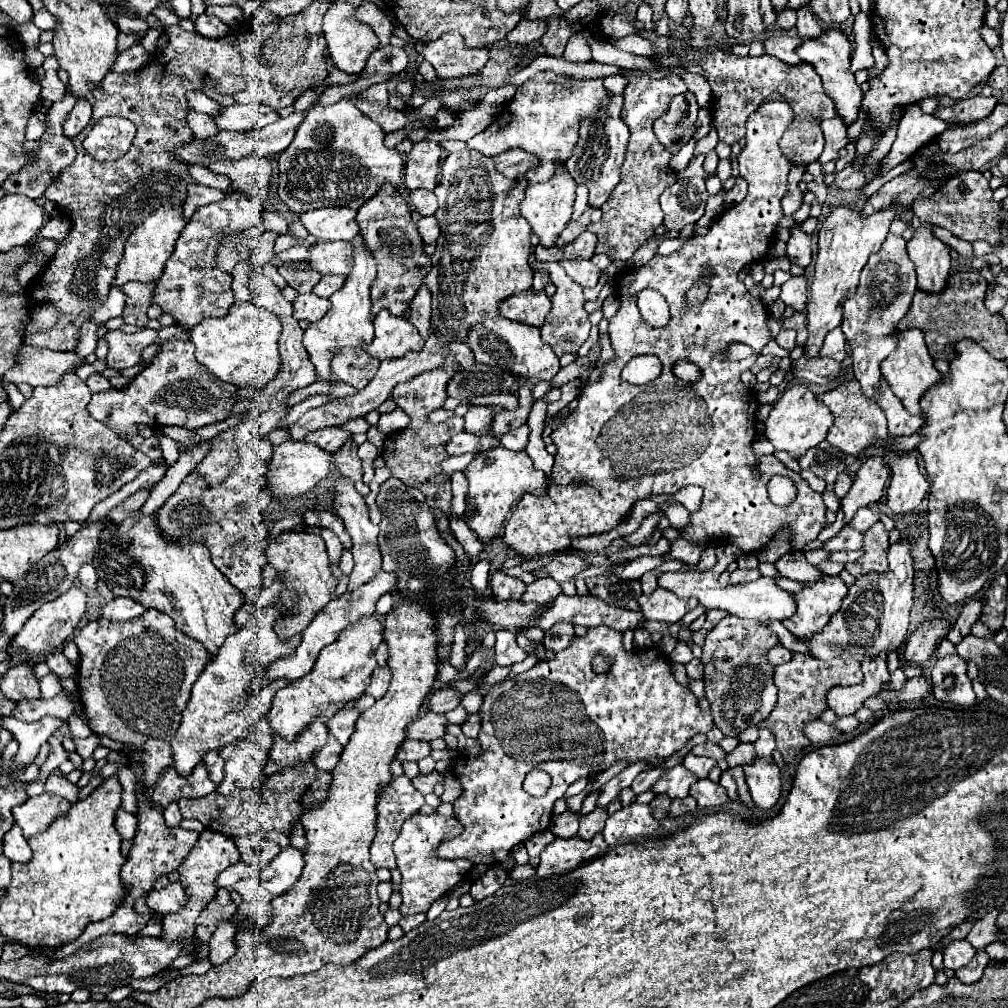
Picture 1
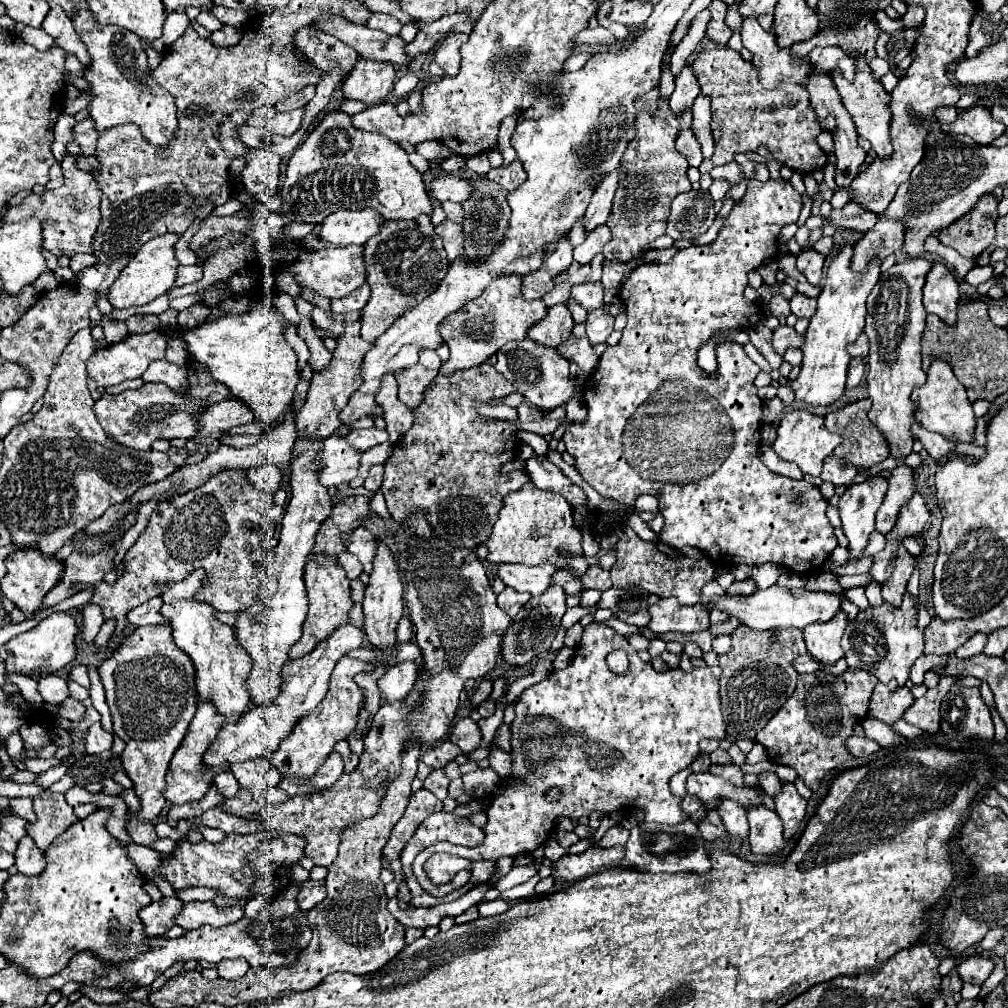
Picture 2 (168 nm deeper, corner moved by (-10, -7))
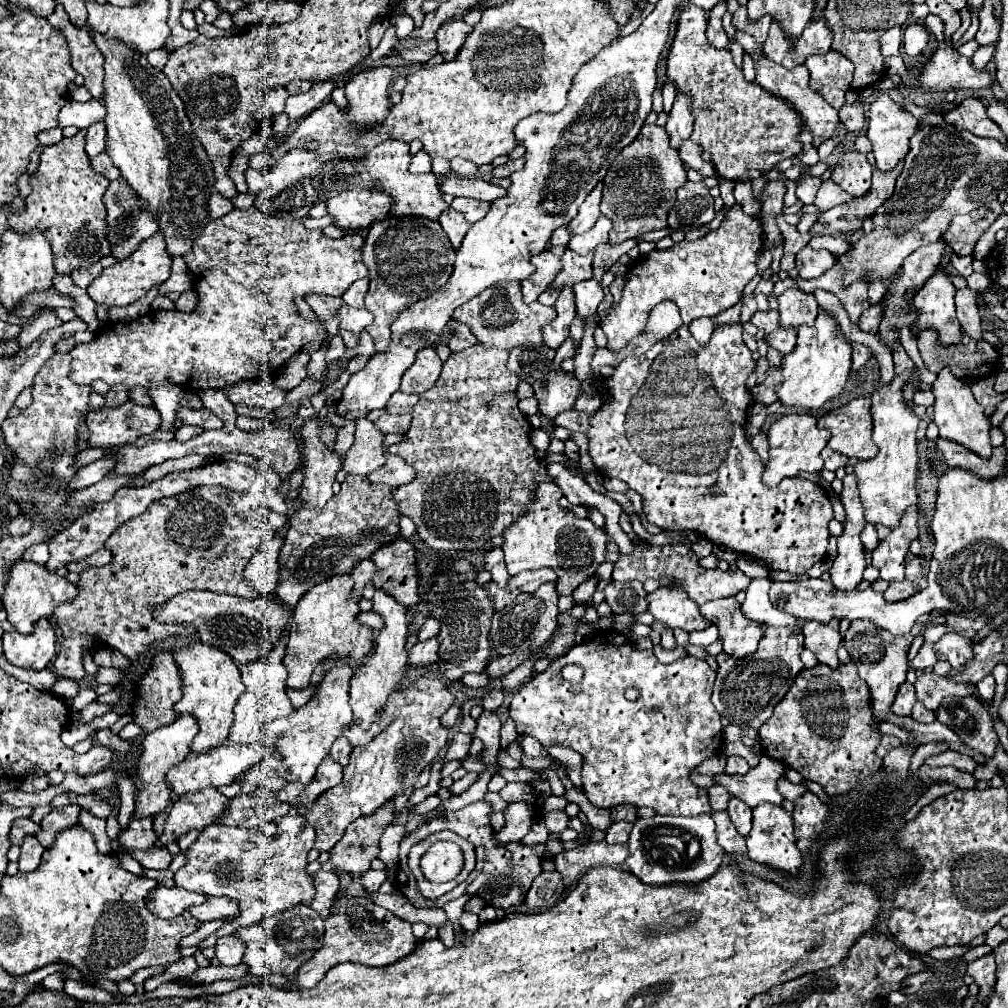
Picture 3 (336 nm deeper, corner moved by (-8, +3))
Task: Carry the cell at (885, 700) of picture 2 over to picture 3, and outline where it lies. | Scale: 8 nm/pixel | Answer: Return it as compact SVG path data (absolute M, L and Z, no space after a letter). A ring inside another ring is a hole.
M903 683L899 687L899 693L895 697L895 703L891 707L891 711L895 715L911 715L911 707L915 705L917 697L915 697L915 687L911 683Z

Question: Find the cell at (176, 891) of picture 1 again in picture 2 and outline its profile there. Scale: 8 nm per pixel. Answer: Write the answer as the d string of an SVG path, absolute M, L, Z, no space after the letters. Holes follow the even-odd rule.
M215 897L213 901L189 901L183 903L181 913L177 913L175 925L183 929L197 929L201 925L223 927L243 917L245 903L247 901L227 901L223 897Z

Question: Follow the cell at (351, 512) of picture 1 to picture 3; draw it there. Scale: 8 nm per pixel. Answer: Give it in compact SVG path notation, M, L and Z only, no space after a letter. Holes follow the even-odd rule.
M377 589L375 597L373 597L373 611L383 617L385 627L379 631L371 655L367 655L361 661L361 665L355 669L355 675L351 679L349 703L351 703L351 709L353 709L353 721L349 725L351 735L347 739L351 741L353 747L367 745L373 737L377 737L377 731L381 731L379 721L381 721L381 715L387 707L387 701L393 695L393 691L401 689L401 681L405 679L405 673L407 673L407 651L405 651L407 625L409 625L407 617L405 617L407 607L397 603L385 591Z

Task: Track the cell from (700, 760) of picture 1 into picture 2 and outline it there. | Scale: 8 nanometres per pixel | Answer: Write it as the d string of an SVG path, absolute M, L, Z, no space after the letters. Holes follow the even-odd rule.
M711 765L709 773L727 779L733 785L743 785L743 771L737 765L725 765L725 767L723 765Z

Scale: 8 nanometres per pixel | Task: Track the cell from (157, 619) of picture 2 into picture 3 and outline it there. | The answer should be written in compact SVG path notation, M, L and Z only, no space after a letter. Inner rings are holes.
M185 591L169 599L163 607L153 607L155 619L161 623L189 623L197 627L199 639L231 655L237 667L265 659L281 631L289 625L291 617L273 601L273 595L257 595L255 599L241 599L237 595L219 595L211 591Z

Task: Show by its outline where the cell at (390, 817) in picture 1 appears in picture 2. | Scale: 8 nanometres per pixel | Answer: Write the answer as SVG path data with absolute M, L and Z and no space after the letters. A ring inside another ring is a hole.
M425 789L415 791L415 793L411 795L411 799L409 799L409 805L407 805L403 817L401 817L399 823L393 827L391 837L389 837L387 845L383 847L383 857L385 857L385 861L387 861L387 863L395 861L395 859L401 855L403 847L407 845L407 841L413 837L413 833L415 833L415 829L419 827L419 823L421 823L427 815L431 815L431 813L435 813L435 811L441 811L441 807L443 807L443 801L439 801L439 799L437 799L435 795L431 795L429 791L425 791Z

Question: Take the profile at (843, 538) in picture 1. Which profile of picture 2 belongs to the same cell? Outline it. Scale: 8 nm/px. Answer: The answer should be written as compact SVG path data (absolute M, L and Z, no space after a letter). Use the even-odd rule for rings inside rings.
M873 531L871 537L869 537L869 543L867 543L867 549L863 551L863 557L873 557L873 555L877 555L883 547L885 547L885 537L879 535L877 531Z

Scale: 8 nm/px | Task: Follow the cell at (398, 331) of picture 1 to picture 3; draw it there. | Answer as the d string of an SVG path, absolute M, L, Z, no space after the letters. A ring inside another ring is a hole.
M423 347L417 351L415 363L405 371L401 379L401 391L403 393L415 393L421 395L427 389L433 387L441 373L441 359L435 351L435 347Z

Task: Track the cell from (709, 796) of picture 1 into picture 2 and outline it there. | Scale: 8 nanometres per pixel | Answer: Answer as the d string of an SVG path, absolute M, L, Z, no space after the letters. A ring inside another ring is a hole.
M721 799L717 805L717 813L721 815L721 821L725 825L725 829L741 839L747 839L749 835L749 825L747 825L747 817L745 817L745 809L733 801L733 799Z

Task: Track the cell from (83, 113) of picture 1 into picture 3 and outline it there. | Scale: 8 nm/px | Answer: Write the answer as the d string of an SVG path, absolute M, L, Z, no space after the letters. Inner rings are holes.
M99 121L87 129L87 143L85 143L85 153L89 157L97 157L99 153L105 151L105 123Z

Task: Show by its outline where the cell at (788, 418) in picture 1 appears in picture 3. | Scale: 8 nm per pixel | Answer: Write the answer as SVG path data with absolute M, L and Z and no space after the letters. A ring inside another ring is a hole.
M785 415L775 421L769 429L769 461L763 471L763 483L777 487L785 477L797 477L801 471L819 473L823 469L821 449L827 445L831 433L827 429L817 429L817 419L813 415Z

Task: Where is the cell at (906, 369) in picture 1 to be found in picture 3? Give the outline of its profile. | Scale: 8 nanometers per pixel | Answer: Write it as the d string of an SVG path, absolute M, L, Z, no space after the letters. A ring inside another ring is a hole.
M945 367L937 381L933 383L933 393L935 393L935 425L939 427L939 435L941 439L949 439L953 443L959 443L967 449L971 449L973 453L981 455L983 459L991 457L991 439L989 439L989 431L991 431L991 423L983 413L983 407L975 401L969 385L961 383L957 377L951 375L949 367Z

